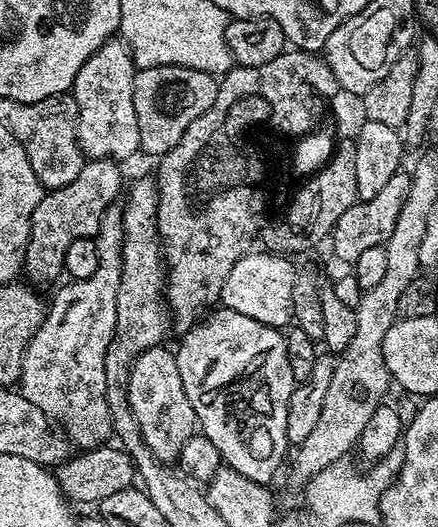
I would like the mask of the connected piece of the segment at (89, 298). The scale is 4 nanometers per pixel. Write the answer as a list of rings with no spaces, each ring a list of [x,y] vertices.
[[[112,205],[103,215],[99,233],[94,238],[99,254],[97,273],[93,273],[93,277],[67,281],[56,293],[55,300],[49,303],[49,310],[44,314],[43,324],[27,346],[23,371],[19,374],[18,386],[22,395],[62,427],[67,438],[79,449],[104,446],[113,435],[110,407],[106,403],[105,355],[117,325],[117,291],[122,273],[122,219],[123,208],[119,205]]]

